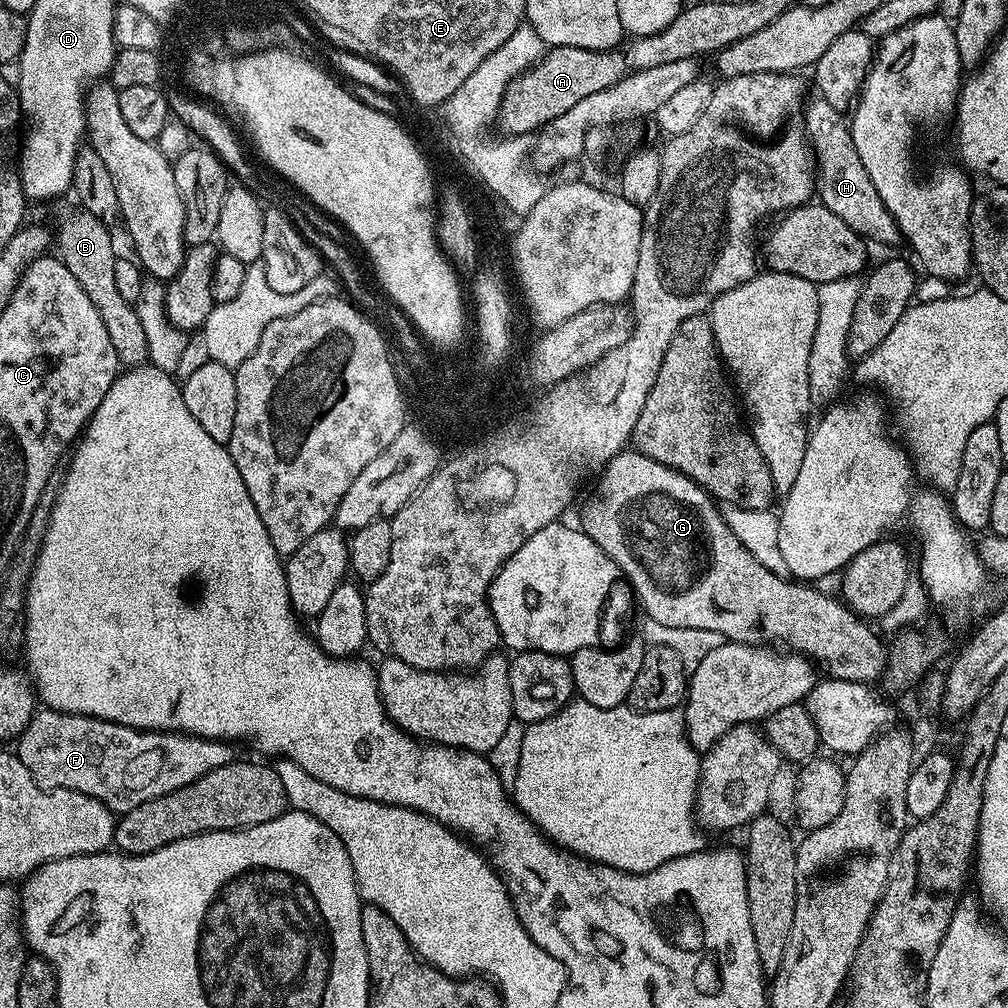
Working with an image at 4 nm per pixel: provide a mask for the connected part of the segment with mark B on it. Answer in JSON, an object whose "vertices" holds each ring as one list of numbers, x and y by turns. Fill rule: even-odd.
{"vertices":[[83,210,68,212,60,220,60,233,54,236,55,245,59,248,58,259,74,274,78,286,86,290,90,302,94,302,102,323,110,333,110,342,118,354,121,365,140,366,148,360,146,350,146,333,142,330,135,307,122,293,118,291,118,281,114,279,114,262,118,259,118,252,112,245,112,236,108,233,109,225,99,220,92,213]]}

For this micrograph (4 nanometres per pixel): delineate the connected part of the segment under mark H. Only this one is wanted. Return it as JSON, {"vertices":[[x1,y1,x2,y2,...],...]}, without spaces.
{"vertices":[[813,99,804,110,804,130,808,133,808,143,814,153,814,184,818,189,818,200,827,206,846,226,850,226,859,236,869,241,877,240,880,244,901,243,902,235,896,219,886,210,882,198,878,196,878,190,874,188,874,182,870,180,870,174,866,172,866,166,862,164,858,156,858,150,854,148,854,138,849,121,845,113,840,112,834,106,830,106,828,100]]}

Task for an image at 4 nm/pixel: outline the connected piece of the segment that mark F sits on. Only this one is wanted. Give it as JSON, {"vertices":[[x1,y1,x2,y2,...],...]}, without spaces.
{"vertices":[[52,708,37,711,14,744,14,751,22,766,30,770,30,774,40,783,41,788,65,788,78,794,86,794,90,798,102,801,113,814,134,810,134,806,142,806,142,802,150,798,170,794,210,774,210,770,218,770,233,763,232,748,231,743,189,736,187,732,144,732,140,728,122,726,93,716,55,712]]}

